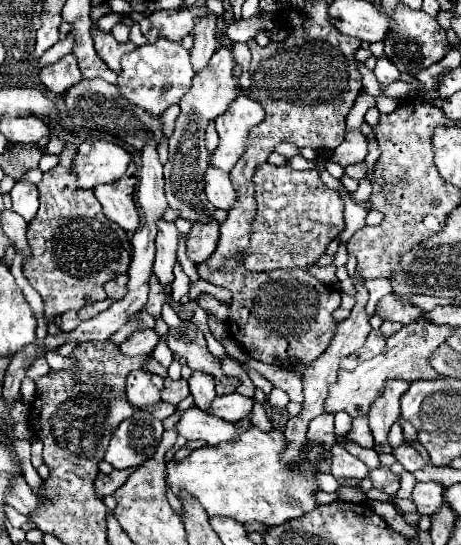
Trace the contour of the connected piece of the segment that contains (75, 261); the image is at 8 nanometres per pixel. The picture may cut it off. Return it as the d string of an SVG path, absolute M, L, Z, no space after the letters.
M67 143L59 155L59 165L43 173L43 181L37 185L39 211L27 229L33 255L23 263L23 273L43 297L47 319L101 301L101 287L119 273L127 273L131 263L131 241L127 233L103 215L101 203L91 189L75 189L75 149L75 143Z

